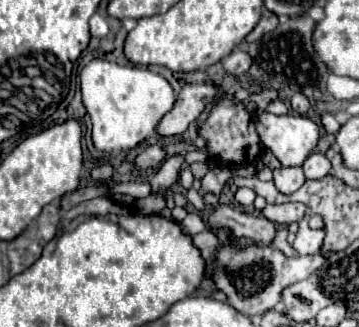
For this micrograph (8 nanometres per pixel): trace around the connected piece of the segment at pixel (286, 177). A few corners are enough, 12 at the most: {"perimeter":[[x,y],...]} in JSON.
{"perimeter":[[301,167],[273,171],[273,183],[291,195],[305,183]]}

